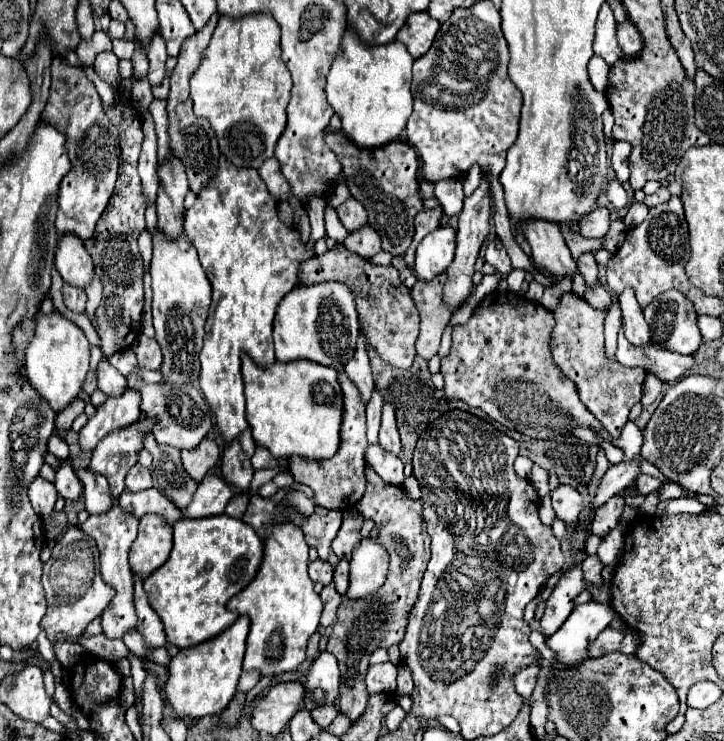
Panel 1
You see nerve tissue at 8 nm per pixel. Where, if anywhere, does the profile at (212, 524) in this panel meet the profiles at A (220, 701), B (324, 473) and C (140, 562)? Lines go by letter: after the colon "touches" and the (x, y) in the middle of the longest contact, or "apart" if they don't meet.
A: touches (210, 638)
B: apart
C: touches (168, 555)

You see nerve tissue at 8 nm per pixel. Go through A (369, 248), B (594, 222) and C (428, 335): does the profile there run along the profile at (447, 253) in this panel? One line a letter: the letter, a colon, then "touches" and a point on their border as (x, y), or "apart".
A: apart
B: apart
C: touches (431, 278)

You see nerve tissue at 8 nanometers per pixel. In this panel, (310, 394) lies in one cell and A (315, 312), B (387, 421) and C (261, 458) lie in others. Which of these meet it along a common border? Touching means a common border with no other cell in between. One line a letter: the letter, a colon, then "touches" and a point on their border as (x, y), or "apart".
A: touches (307, 360)
B: apart
C: touches (268, 452)

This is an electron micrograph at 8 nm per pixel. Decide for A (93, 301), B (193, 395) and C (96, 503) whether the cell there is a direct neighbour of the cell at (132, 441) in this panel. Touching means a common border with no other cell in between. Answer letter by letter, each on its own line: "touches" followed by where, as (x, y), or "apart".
A: apart
B: touches (153, 419)
C: touches (106, 480)

